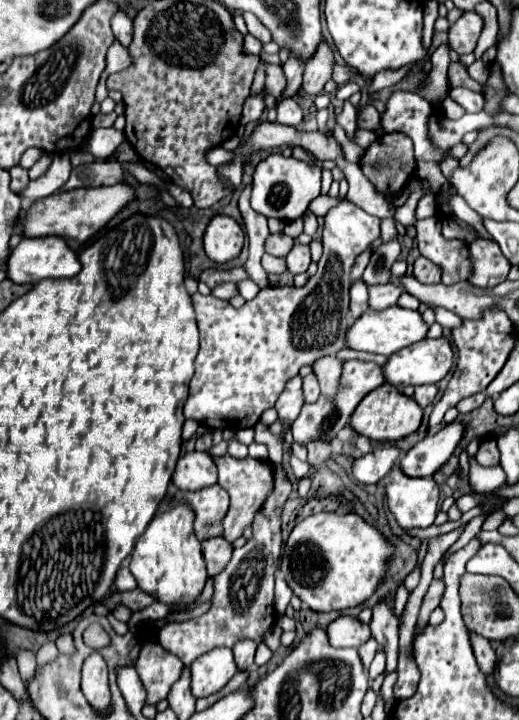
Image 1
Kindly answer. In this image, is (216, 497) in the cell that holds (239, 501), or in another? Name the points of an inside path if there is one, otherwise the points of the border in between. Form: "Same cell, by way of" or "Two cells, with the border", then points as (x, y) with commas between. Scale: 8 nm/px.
Two cells, with the border (218, 484), (220, 485), (220, 487), (222, 487), (222, 489), (225, 489), (228, 492), (230, 500), (228, 512), (224, 517), (222, 536)

